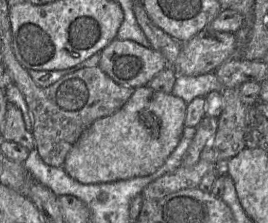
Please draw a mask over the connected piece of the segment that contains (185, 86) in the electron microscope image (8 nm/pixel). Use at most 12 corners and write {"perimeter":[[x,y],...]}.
{"perimeter":[[214,72],[177,75],[171,94],[188,104],[224,88]]}

